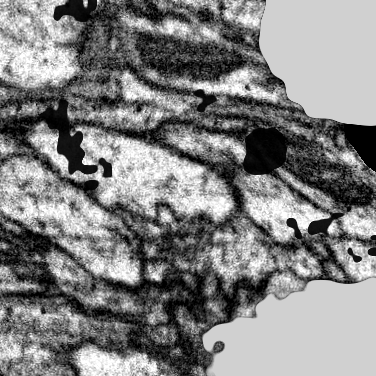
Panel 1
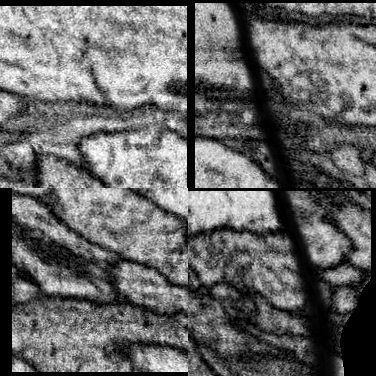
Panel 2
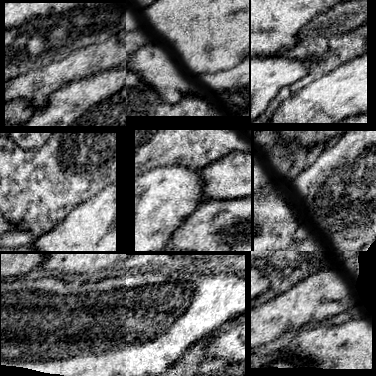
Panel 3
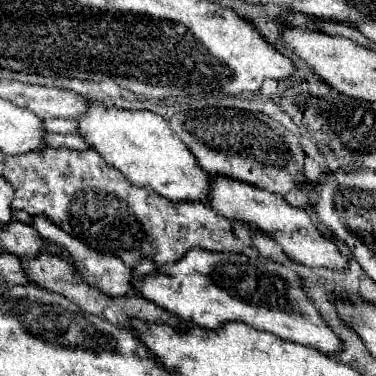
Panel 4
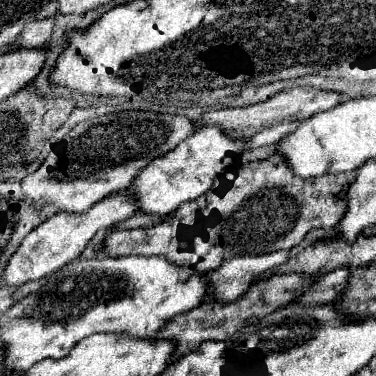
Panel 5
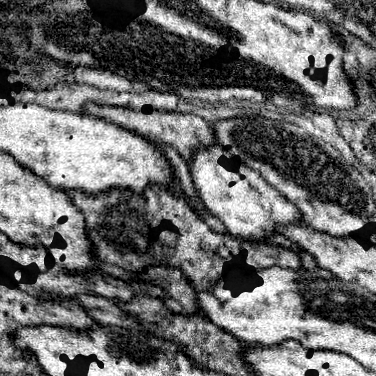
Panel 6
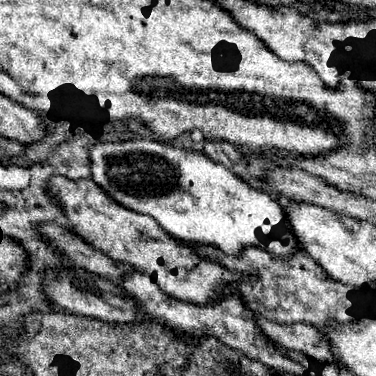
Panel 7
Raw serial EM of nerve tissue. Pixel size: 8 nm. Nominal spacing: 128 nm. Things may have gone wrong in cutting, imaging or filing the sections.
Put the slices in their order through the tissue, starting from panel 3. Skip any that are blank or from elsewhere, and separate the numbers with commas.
3, 4, 5, 6, 1, 2, 7

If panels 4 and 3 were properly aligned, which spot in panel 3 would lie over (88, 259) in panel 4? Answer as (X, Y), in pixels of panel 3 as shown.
(119, 87)

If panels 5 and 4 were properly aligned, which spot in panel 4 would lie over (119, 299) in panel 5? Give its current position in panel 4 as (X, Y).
(256, 299)

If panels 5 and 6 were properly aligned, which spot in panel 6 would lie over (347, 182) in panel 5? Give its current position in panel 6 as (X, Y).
(18, 183)

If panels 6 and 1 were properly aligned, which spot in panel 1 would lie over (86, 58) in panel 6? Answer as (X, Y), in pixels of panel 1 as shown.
(89, 58)

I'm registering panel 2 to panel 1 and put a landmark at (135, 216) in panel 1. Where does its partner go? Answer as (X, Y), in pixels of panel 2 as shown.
(168, 208)

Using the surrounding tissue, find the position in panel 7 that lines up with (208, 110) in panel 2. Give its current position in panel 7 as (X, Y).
(183, 115)

